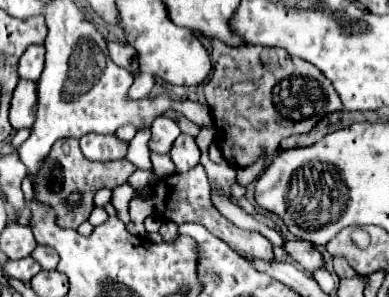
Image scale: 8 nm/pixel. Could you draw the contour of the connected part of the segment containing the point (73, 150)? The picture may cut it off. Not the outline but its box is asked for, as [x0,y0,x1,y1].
[28,138,136,230]

